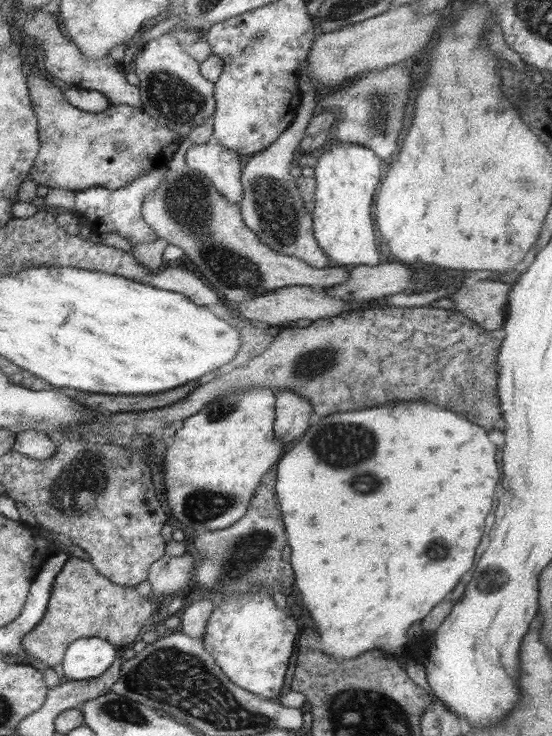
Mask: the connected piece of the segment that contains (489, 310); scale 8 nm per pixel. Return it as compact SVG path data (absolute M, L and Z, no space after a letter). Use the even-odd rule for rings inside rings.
M476 281L462 284L450 297L455 310L478 322L492 333L500 333L506 321L510 286L502 281Z

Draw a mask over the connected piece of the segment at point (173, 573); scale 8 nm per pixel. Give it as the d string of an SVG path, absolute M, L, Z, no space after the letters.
M185 552L181 556L166 555L154 562L148 582L154 593L162 595L181 594L193 580L194 566L199 564L196 554Z

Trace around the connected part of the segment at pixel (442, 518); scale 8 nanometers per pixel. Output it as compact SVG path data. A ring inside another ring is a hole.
M404 402L404 404L386 404L386 406L362 410L362 412L336 413L321 417L318 423L309 426L304 433L302 442L284 454L278 463L278 472L276 472L278 474L278 482L276 482L278 502L282 506L282 518L286 522L286 532L290 534L292 566L294 566L294 574L298 574L298 590L302 592L304 604L318 628L319 638L322 638L323 653L336 659L356 658L358 654L362 654L366 650L378 649L380 646L384 650L386 646L392 644L400 650L400 654L404 654L402 650L407 642L404 638L406 630L416 620L422 620L438 602L442 602L444 596L450 594L454 590L454 586L460 582L462 574L474 566L476 548L478 548L480 538L486 530L484 520L486 520L488 512L492 510L492 496L494 496L494 490L498 484L496 450L498 448L492 446L486 430L468 422L466 418L460 418L458 414L442 410L434 404ZM350 550L356 550L354 562L350 558L340 556L342 552L350 552Z

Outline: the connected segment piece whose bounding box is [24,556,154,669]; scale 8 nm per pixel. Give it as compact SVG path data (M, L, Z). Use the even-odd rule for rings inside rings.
M69 557L58 582L53 585L54 598L50 597L50 610L38 630L32 629L24 639L27 655L40 659L48 667L58 669L65 659L66 650L80 638L106 639L115 646L136 643L142 626L152 616L152 602L142 597L134 587L122 587L98 574L90 561Z

